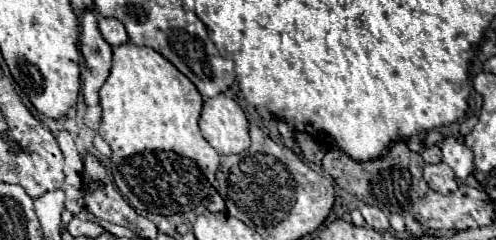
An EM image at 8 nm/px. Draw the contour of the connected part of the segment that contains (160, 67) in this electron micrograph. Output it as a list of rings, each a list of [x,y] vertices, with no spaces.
[[[145,45],[115,47],[111,73],[99,89],[99,105],[103,119],[97,133],[111,147],[115,185],[133,209],[159,215],[187,213],[209,195],[221,155],[203,139],[197,125],[201,93],[169,59]]]

